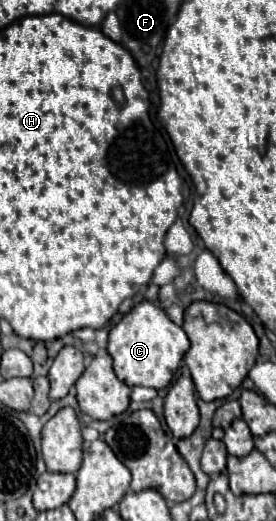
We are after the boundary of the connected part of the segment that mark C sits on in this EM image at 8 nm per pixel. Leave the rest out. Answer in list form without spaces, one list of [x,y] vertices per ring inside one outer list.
[[[143,300],[131,312],[127,312],[117,326],[113,326],[109,332],[107,350],[113,358],[117,378],[127,386],[147,386],[161,390],[173,380],[175,372],[179,370],[181,360],[189,350],[189,338],[181,326],[171,322],[163,308],[149,300]]]

